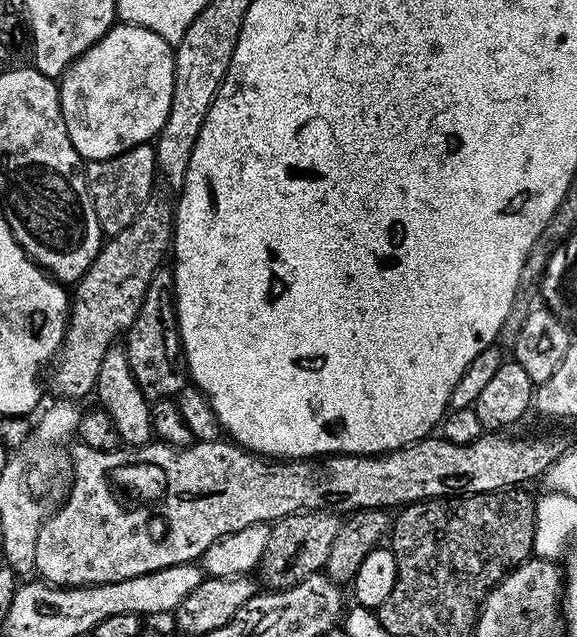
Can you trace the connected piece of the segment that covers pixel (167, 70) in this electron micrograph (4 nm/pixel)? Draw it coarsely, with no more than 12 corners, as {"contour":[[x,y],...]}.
{"contour":[[117,22],[59,80],[81,160],[152,143],[173,44]]}

